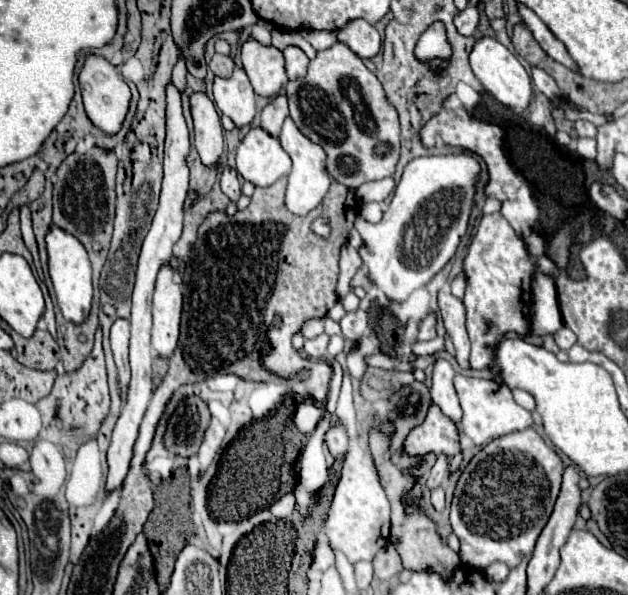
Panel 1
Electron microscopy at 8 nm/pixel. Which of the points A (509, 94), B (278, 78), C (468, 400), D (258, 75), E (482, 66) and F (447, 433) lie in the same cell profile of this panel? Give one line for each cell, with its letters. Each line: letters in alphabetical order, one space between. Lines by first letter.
A E
B D
C
F

